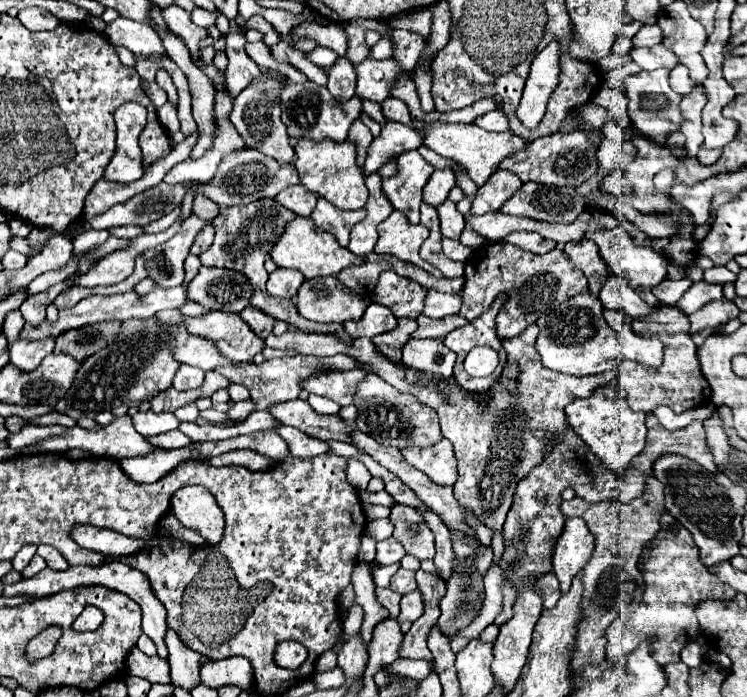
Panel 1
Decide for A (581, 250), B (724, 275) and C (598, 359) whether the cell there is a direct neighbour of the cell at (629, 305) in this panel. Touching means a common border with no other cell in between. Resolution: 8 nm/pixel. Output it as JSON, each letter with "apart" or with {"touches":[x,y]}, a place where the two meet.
{"A":{"touches":[603,285]},"B":"apart","C":{"touches":[600,302]}}

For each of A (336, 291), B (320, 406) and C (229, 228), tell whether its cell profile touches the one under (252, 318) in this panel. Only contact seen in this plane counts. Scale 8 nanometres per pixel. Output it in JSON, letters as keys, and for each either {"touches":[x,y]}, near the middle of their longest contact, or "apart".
{"A":"apart","B":"apart","C":{"touches":[264,311]}}

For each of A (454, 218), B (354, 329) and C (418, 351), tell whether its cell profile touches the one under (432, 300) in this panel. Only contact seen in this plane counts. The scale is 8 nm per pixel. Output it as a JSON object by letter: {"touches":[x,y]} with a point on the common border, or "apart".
{"A":"apart","B":"apart","C":"apart"}

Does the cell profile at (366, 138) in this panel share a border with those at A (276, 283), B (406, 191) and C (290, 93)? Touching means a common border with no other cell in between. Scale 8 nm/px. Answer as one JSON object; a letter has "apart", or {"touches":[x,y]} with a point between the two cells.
{"A":"apart","B":"apart","C":{"touches":[350,126]}}

